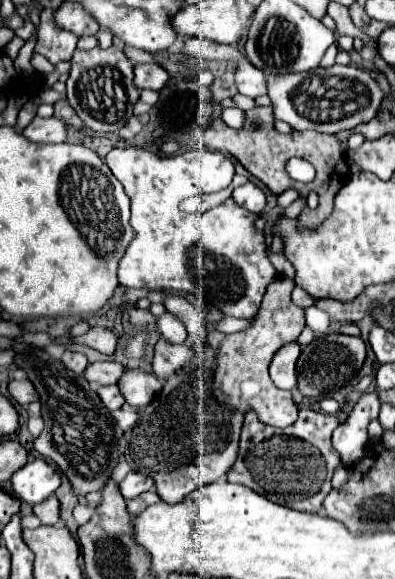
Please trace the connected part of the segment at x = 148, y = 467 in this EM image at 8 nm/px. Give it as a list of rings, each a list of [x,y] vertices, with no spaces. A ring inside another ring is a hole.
[[[277,277],[263,297],[263,305],[253,321],[251,327],[247,327],[241,333],[225,335],[225,333],[209,333],[207,341],[203,345],[193,347],[195,349],[195,361],[187,367],[179,369],[179,373],[173,373],[163,389],[159,391],[157,399],[143,407],[139,411],[139,423],[135,425],[131,433],[129,451],[133,457],[133,467],[149,475],[155,481],[157,493],[167,503],[179,503],[195,489],[209,485],[217,481],[219,477],[227,475],[231,465],[235,463],[237,449],[239,449],[239,433],[243,425],[243,417],[247,411],[255,411],[258,419],[266,425],[273,427],[287,427],[295,423],[297,409],[295,401],[291,397],[291,391],[283,391],[273,385],[269,377],[269,363],[273,355],[287,343],[295,341],[299,333],[305,327],[303,309],[291,303],[291,291],[293,281],[289,277]]]

